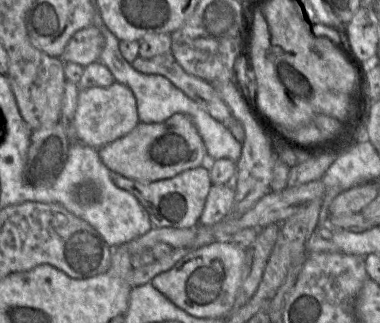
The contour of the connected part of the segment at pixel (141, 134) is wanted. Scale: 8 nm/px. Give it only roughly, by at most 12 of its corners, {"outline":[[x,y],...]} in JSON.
{"outline":[[192,121],[141,123],[97,149],[142,183],[209,162]]}

